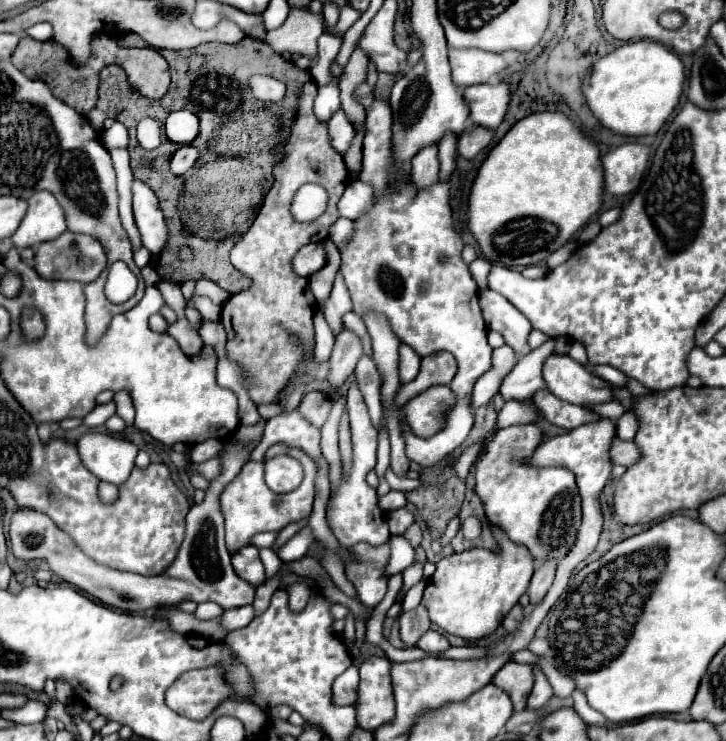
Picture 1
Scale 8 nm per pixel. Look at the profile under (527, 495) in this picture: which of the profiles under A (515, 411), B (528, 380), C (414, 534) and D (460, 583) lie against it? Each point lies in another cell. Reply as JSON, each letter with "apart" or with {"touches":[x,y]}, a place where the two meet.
{"A":{"touches":[514,423]},"B":"apart","C":"apart","D":{"touches":[514,543]}}

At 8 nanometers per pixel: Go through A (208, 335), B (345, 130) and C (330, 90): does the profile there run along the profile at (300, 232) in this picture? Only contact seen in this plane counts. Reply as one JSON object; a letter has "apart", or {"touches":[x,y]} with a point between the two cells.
{"A":{"touches":[226,335]},"B":{"touches":[331,142]},"C":{"touches":[313,108]}}

